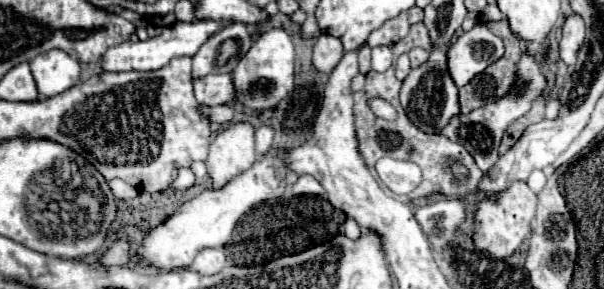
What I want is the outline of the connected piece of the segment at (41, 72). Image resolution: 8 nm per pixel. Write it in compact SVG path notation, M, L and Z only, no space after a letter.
M53 49L49 53L37 55L33 61L29 61L29 65L37 89L43 97L53 97L67 91L79 81L81 75L79 63L61 49Z

